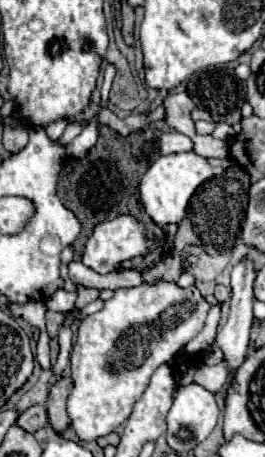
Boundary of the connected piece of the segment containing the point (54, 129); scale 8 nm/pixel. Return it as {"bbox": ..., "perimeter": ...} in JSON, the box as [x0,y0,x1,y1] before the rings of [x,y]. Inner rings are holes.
{"bbox":[45,119,67,139],"perimeter":[[[59,119],[59,121],[53,121],[53,123],[49,123],[47,127],[45,127],[45,131],[47,131],[47,135],[51,137],[51,139],[59,139],[61,135],[63,135],[63,131],[65,131],[65,127],[67,127],[67,119]]]}

